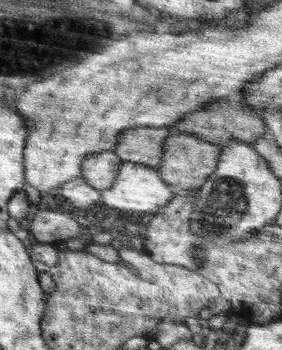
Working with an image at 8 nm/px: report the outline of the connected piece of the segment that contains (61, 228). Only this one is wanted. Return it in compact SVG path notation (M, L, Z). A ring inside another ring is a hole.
M53 208L37 211L28 226L38 243L64 243L82 233L82 226L70 215Z

